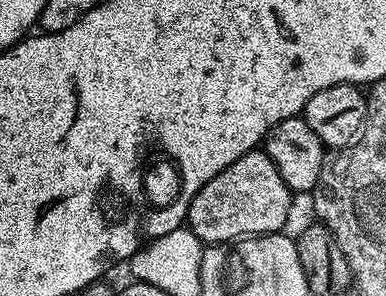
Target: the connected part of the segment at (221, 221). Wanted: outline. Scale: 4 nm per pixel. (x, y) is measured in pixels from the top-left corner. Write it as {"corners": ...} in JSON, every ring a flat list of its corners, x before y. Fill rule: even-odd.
{"corners":[[258,148,239,156,235,164,223,168,219,176,207,180,191,200,188,229,202,244,235,242,259,234,275,234,286,229,291,192,279,176,279,168]]}

